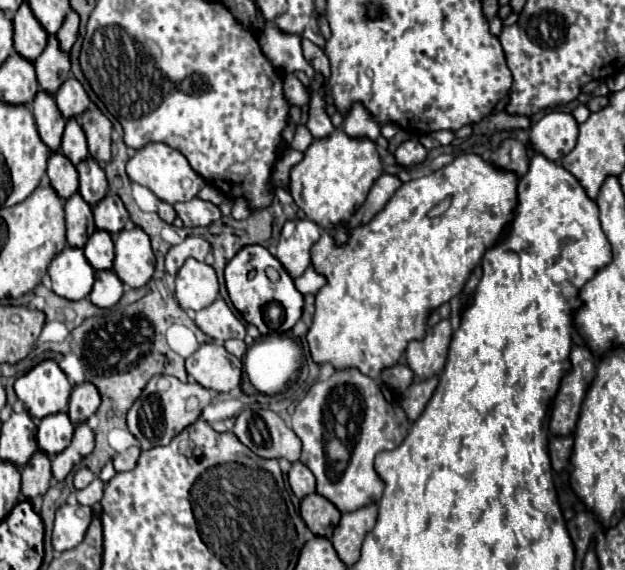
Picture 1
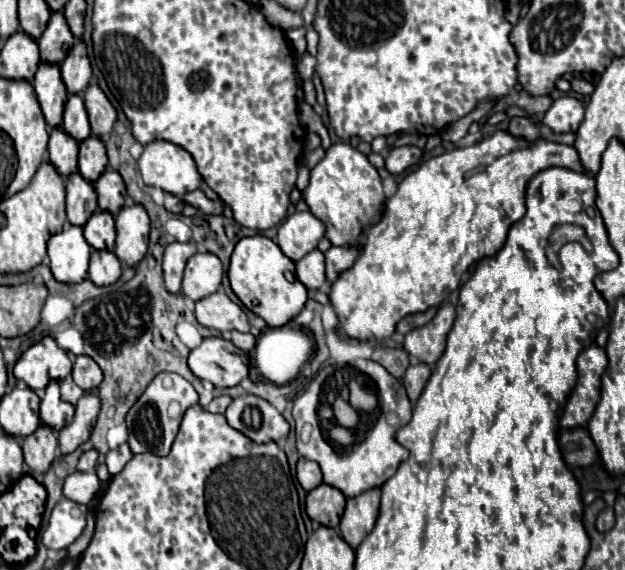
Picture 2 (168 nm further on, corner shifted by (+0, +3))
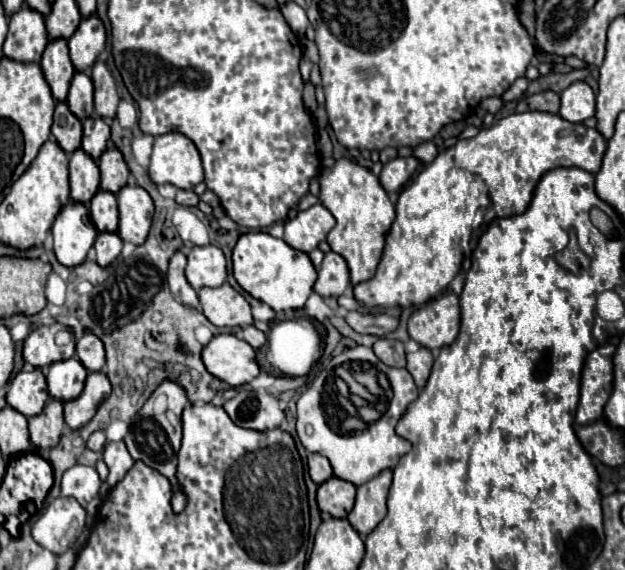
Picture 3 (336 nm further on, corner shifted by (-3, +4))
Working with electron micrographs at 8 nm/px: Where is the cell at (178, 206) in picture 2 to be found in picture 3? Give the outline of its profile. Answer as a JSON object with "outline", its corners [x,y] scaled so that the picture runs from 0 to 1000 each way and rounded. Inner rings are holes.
{"outline":[[[285,335],[282,339],[282,356],[285,360],[294,360],[294,363],[307,363],[307,360],[314,360],[320,353],[320,346],[310,339],[310,335]]]}

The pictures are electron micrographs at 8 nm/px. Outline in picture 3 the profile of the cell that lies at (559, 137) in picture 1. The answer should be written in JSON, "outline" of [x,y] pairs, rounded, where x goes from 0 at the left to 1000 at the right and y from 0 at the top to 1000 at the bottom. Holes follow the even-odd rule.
{"outline":[[[922,142],[902,156],[896,177],[896,205],[912,216],[931,216],[950,202],[950,163],[934,142]]]}

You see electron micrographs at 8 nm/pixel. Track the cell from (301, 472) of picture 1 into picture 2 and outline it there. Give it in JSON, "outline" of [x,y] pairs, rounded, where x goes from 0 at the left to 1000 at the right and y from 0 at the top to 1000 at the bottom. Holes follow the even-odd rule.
{"outline":[[[478,804],[478,811],[475,811],[475,842],[478,842],[478,849],[485,853],[488,863],[507,856],[517,846],[517,832],[514,832],[510,814],[501,811],[501,807],[491,807],[491,804]]]}

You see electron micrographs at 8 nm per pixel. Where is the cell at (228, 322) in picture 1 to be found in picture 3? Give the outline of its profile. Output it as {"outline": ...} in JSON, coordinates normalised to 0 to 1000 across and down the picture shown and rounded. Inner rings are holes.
{"outline":[[[365,496],[342,507],[320,507],[317,525],[323,549],[346,574],[394,574],[406,567],[397,528]]]}

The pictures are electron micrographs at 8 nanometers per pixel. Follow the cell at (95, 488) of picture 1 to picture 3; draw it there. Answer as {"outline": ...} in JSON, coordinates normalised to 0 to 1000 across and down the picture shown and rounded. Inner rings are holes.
{"outline":[[[122,812],[99,837],[99,872],[118,872],[131,889],[144,882],[157,868],[163,844],[150,819],[138,819]]]}

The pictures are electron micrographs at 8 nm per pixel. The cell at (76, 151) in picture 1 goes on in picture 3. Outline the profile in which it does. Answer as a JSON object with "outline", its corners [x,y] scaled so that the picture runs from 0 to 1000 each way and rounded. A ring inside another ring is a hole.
{"outline":[[[122,128],[112,149],[112,163],[109,163],[109,188],[112,195],[118,195],[118,202],[125,202],[128,212],[141,209],[144,202],[150,202],[150,153],[147,153],[147,139],[141,128]]]}

